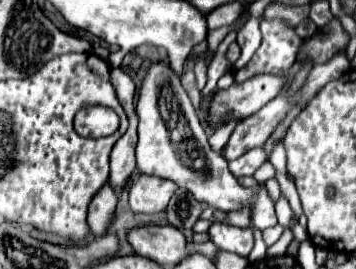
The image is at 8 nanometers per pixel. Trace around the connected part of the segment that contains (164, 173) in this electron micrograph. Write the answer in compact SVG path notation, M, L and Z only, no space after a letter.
M153 62L143 78L137 98L139 116L139 142L137 142L137 168L139 172L153 174L165 180L173 180L181 188L189 190L199 202L219 208L223 212L237 210L251 204L253 226L265 230L277 224L275 206L265 188L243 188L231 176L227 162L219 152L213 152L207 134L201 126L199 112L193 108L187 92L181 86L179 74L175 74L169 62Z

